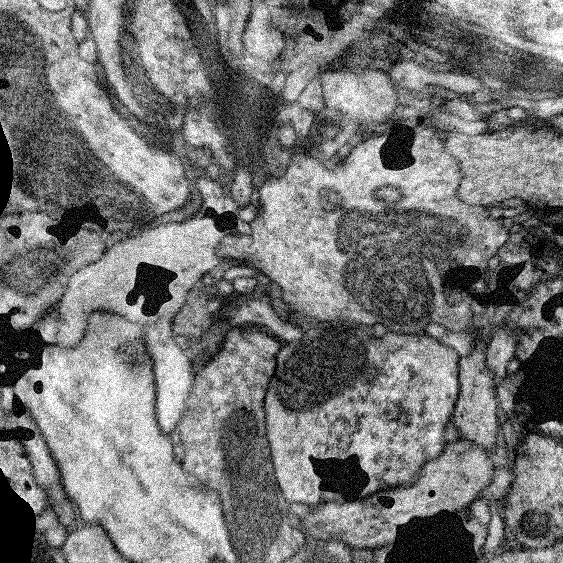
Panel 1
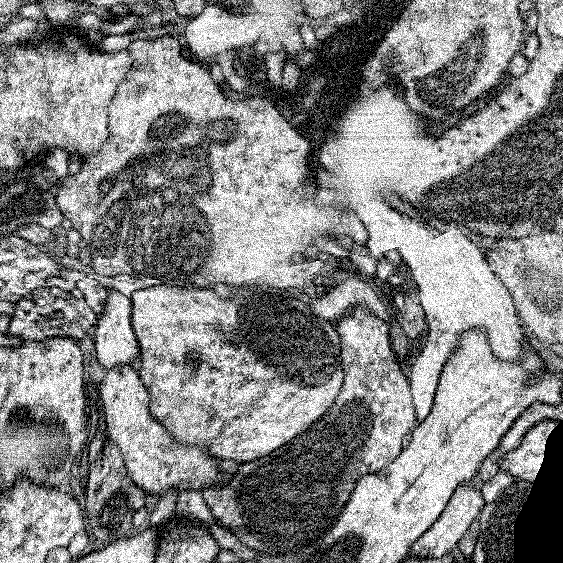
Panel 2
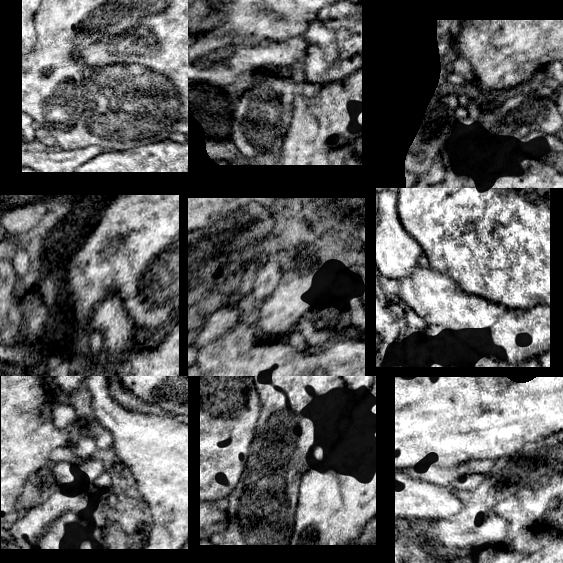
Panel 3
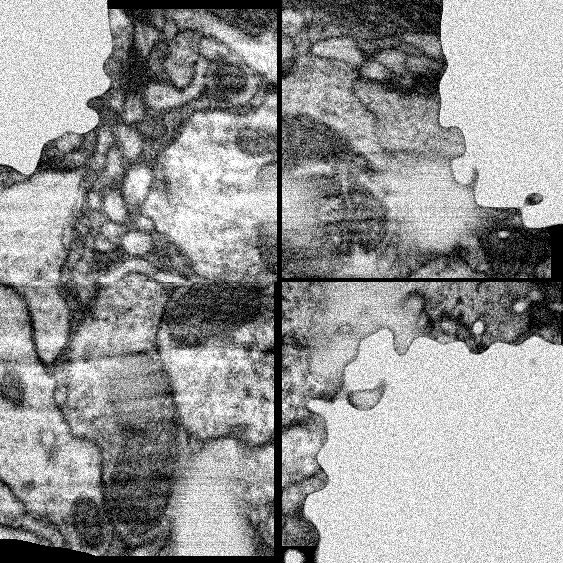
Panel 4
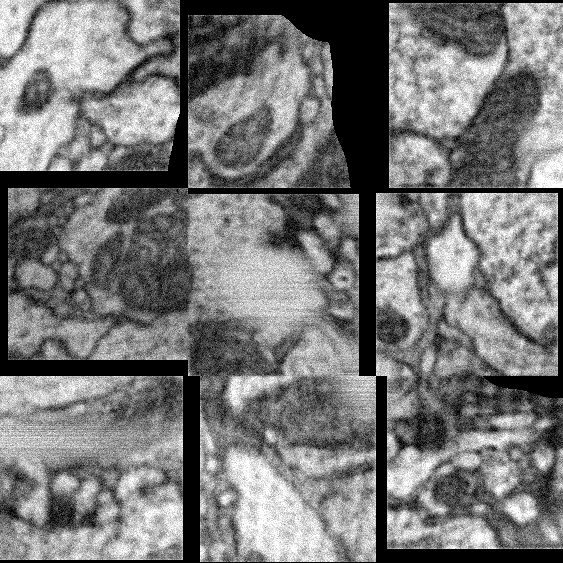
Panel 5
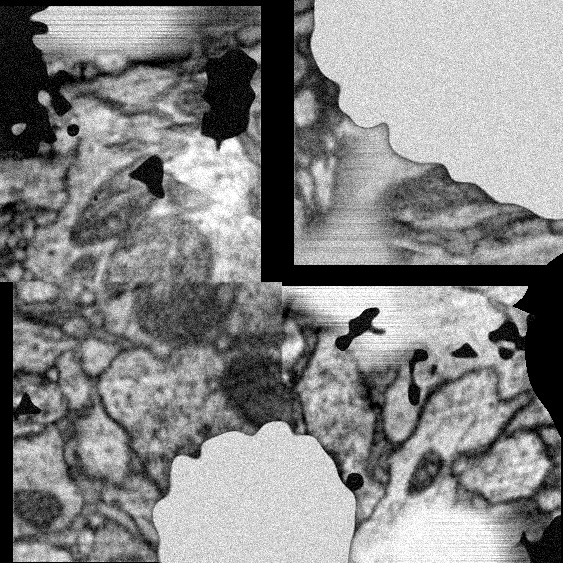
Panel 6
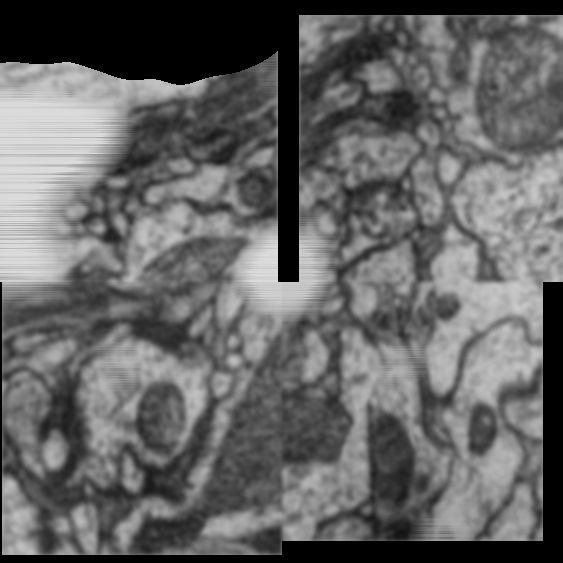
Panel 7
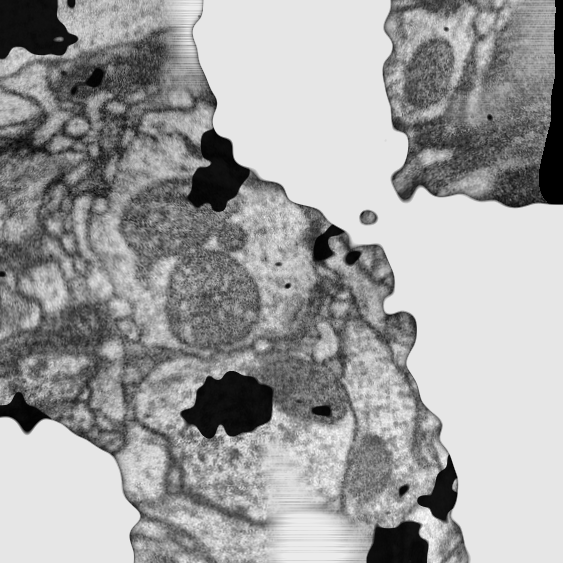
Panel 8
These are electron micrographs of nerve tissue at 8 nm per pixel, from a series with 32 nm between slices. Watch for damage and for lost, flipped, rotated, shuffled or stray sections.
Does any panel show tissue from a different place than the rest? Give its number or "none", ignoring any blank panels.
none

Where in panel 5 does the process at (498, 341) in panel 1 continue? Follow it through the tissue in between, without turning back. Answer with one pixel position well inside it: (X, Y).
(435, 203)

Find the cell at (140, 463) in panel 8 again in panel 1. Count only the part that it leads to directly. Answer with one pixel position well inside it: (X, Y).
(474, 416)

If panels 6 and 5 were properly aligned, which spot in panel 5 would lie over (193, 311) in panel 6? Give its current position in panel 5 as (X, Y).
(170, 288)

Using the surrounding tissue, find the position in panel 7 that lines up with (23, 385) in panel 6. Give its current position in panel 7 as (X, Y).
(374, 194)

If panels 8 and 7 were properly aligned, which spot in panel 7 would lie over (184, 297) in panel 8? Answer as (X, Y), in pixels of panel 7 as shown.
(493, 85)

